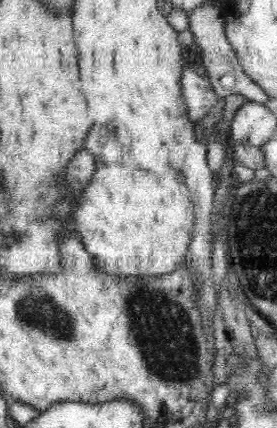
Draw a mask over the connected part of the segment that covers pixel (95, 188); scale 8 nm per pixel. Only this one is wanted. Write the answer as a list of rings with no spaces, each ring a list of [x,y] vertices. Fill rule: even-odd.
[[[95,157],[93,177],[83,188],[82,196],[75,202],[70,229],[76,234],[80,234],[85,249],[91,256],[94,256],[95,265],[98,270],[106,272],[111,276],[136,276],[140,278],[140,276],[166,276],[166,274],[172,274],[176,268],[184,266],[186,264],[187,246],[192,242],[192,238],[194,238],[194,224],[196,224],[196,215],[194,215],[192,190],[187,187],[184,175],[178,169],[169,168],[169,170],[166,170],[161,175],[154,175],[154,173],[144,169],[132,169],[126,163],[108,164]]]

